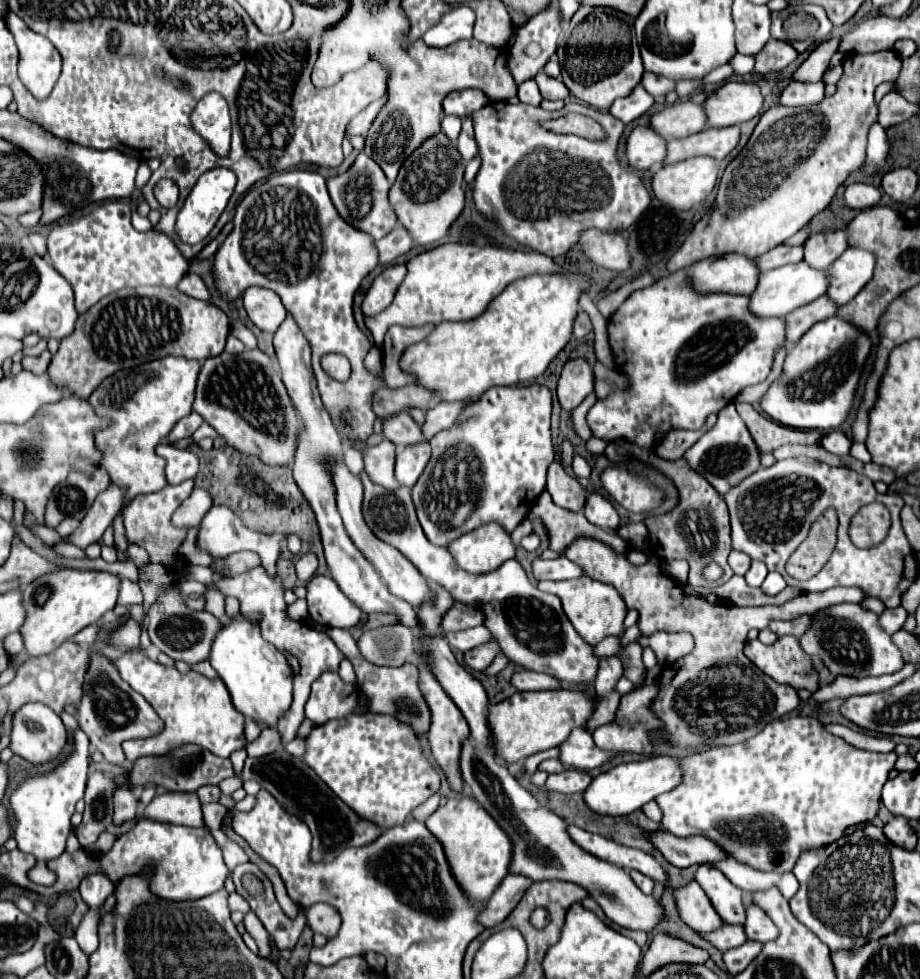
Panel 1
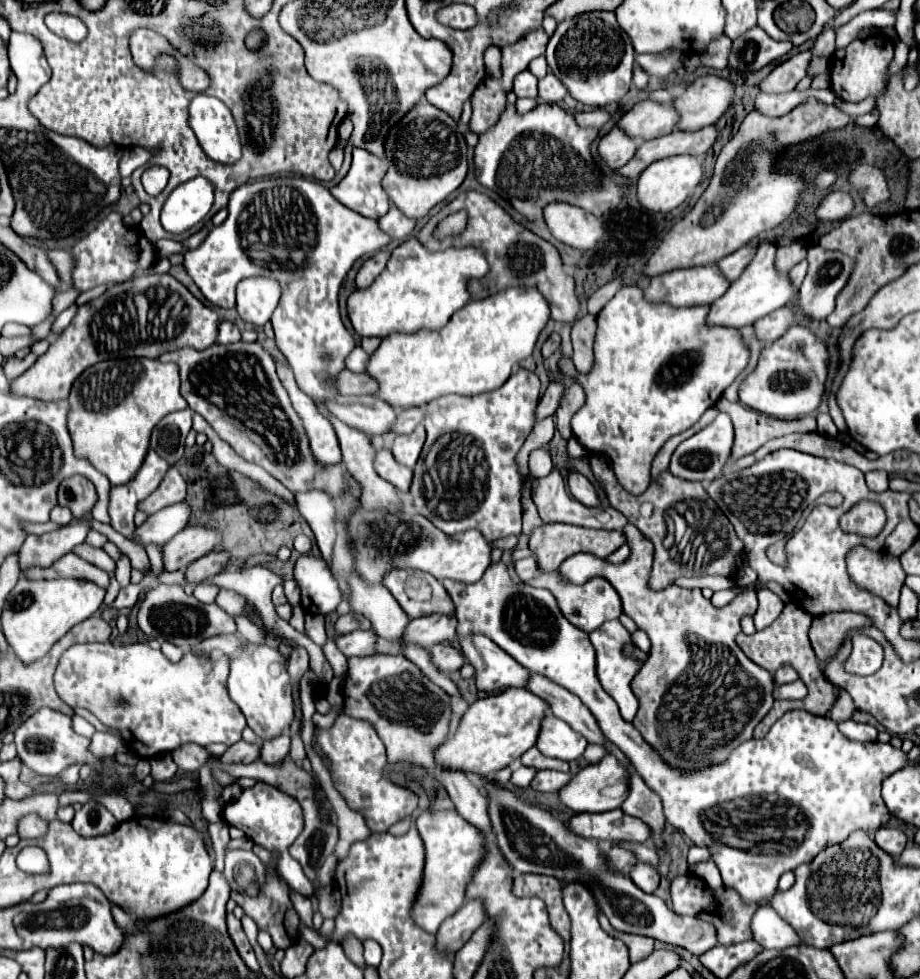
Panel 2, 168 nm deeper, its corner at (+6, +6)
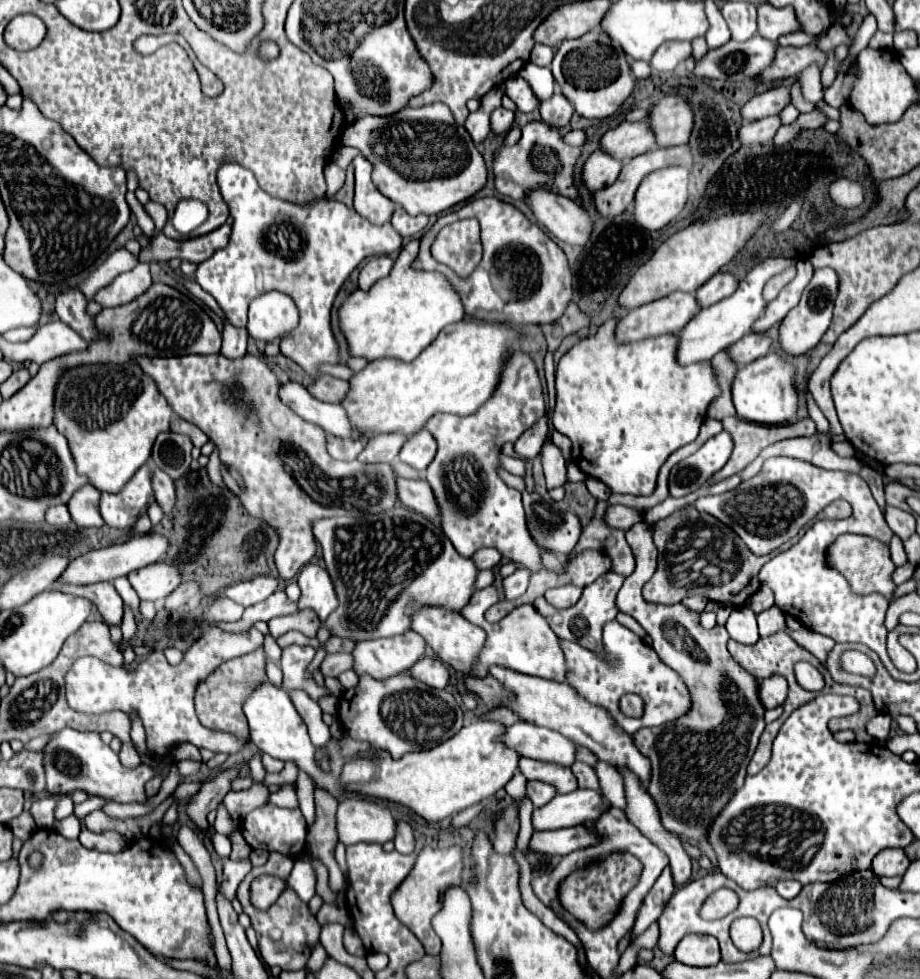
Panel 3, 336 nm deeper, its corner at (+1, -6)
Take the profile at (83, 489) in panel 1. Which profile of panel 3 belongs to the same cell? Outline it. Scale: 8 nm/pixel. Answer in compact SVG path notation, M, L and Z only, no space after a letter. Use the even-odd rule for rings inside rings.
M92 485L80 487L68 501L68 511L72 515L72 521L78 527L102 527L102 515L98 511L98 501L100 501L100 491Z

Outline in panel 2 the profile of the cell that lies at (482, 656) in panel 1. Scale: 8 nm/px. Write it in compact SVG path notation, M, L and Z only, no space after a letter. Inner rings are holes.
M435 645L431 649L431 655L433 655L435 667L441 671L447 671L447 673L459 671L465 663L465 655L451 645Z

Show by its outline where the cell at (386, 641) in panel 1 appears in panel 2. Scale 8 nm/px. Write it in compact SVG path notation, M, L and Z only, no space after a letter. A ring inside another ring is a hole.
M373 629L369 631L353 631L347 635L341 635L337 639L337 647L343 651L345 657L369 657L377 655L377 635Z

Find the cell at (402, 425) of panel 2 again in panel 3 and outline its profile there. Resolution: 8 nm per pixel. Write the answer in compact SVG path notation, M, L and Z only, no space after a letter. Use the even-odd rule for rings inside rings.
M400 433L374 435L364 445L364 451L358 455L358 461L362 461L362 463L390 463L394 457L398 457L398 451L404 445L404 441L406 441L406 437Z

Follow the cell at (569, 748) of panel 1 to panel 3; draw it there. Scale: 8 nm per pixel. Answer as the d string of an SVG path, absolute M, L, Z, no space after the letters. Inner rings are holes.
M514 723L506 727L504 735L500 735L500 743L512 747L522 757L540 759L548 763L558 763L570 767L574 763L574 743L560 735L558 731L536 727L532 723Z

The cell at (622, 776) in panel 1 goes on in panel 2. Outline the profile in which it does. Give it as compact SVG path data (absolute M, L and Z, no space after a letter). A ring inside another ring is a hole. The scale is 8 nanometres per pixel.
M607 753L599 763L587 765L585 769L581 769L567 783L567 787L563 787L563 791L559 791L559 797L561 797L561 803L565 803L575 813L601 813L601 811L609 811L609 809L619 809L621 803L629 795L627 779L629 779L629 767L625 763L619 763L619 759L615 759L615 755Z

